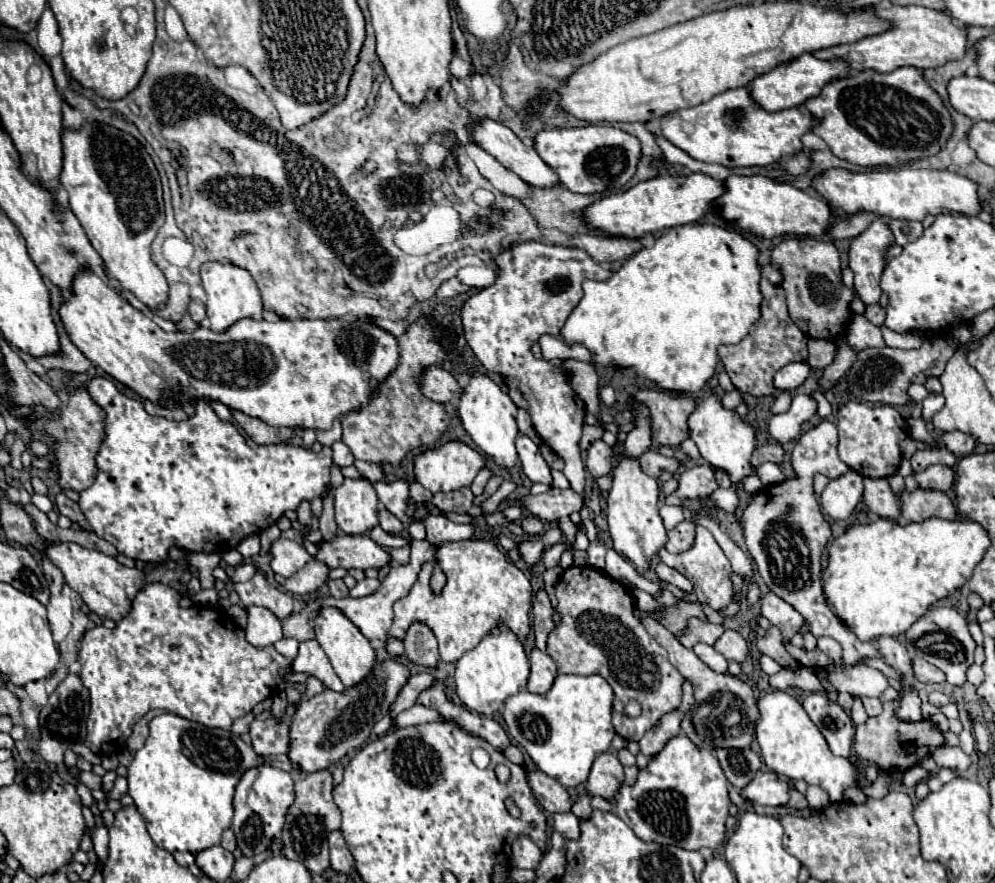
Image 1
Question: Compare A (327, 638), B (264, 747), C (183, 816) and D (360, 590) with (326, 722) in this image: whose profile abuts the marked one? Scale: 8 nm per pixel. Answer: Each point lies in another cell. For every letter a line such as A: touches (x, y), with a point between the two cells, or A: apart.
A: touches (365, 678)
B: touches (288, 730)
C: touches (292, 764)
D: apart

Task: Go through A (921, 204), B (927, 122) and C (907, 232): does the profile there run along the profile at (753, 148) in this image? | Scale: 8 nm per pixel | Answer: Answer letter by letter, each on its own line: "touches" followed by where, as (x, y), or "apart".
A: apart
B: touches (811, 116)
C: apart

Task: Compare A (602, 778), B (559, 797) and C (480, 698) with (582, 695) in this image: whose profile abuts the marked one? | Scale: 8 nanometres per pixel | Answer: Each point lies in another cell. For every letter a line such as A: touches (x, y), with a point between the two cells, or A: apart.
A: touches (592, 765)
B: touches (552, 777)
C: touches (509, 696)

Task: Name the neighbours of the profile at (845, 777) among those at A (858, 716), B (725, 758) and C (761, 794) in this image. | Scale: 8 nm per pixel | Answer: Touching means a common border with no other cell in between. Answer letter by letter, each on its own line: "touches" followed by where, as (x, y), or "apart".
A: apart
B: touches (760, 758)
C: touches (779, 774)

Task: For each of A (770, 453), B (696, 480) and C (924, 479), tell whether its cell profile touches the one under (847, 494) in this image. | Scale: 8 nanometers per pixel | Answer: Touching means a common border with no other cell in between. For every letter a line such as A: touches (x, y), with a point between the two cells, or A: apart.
A: apart
B: apart
C: apart

